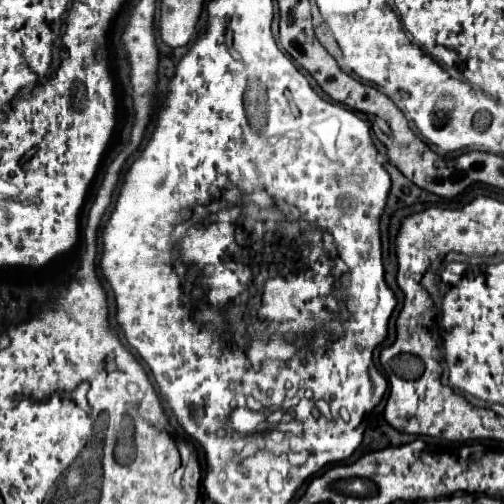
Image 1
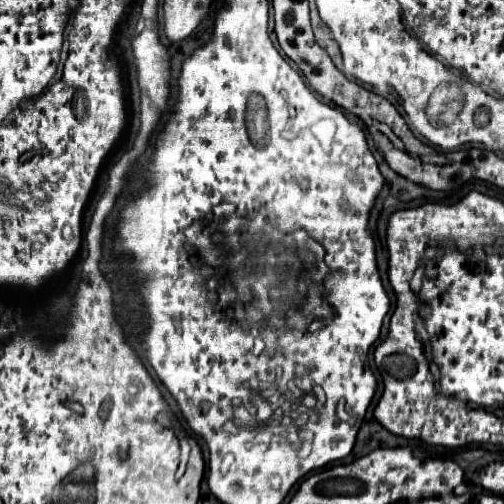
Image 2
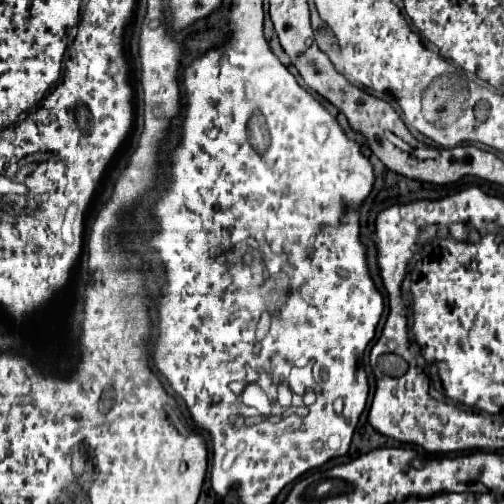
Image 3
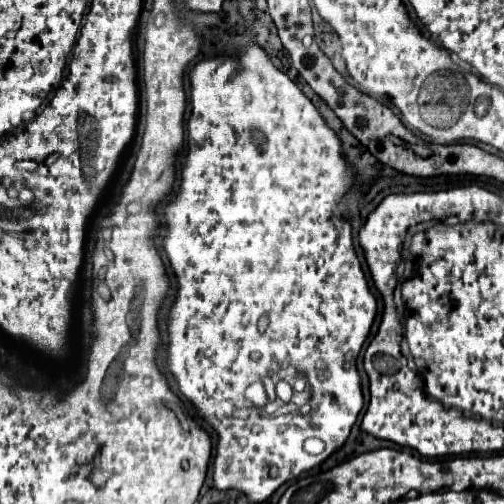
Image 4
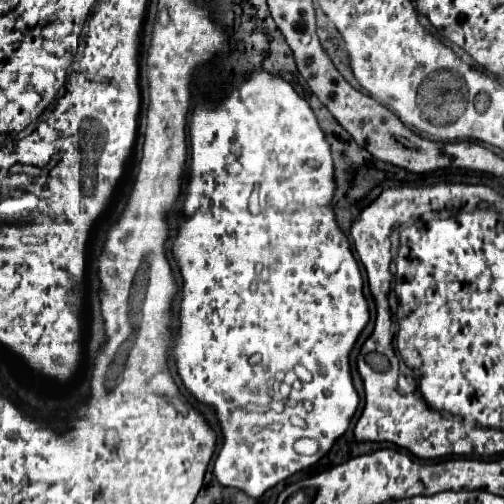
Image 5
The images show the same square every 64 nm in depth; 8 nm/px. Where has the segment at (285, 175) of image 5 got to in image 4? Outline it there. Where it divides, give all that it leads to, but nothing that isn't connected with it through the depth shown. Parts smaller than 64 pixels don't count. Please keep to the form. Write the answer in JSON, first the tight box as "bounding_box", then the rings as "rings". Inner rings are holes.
{"bounding_box":[164,44,376,502],"rings":[[[248,44],[246,52],[240,58],[210,58],[202,60],[194,66],[190,72],[190,84],[192,84],[192,116],[188,120],[188,154],[184,160],[182,168],[182,182],[180,182],[180,192],[174,202],[168,204],[166,208],[166,220],[168,220],[168,236],[164,240],[164,250],[168,254],[168,260],[174,268],[174,274],[178,278],[178,294],[176,302],[170,310],[170,320],[168,320],[168,334],[170,334],[170,344],[168,344],[168,370],[174,374],[178,380],[180,392],[198,408],[200,416],[210,422],[210,426],[218,432],[218,448],[216,448],[216,458],[214,458],[214,484],[218,490],[230,490],[236,488],[242,494],[248,496],[250,502],[264,502],[276,488],[280,488],[286,480],[296,478],[300,472],[314,468],[316,464],[324,462],[334,450],[338,450],[348,434],[352,424],[356,422],[358,412],[362,410],[364,398],[362,398],[361,379],[358,378],[356,366],[356,356],[370,332],[370,326],[376,316],[376,298],[368,290],[366,276],[362,272],[360,260],[354,252],[352,244],[352,227],[346,219],[346,215],[339,215],[338,203],[348,192],[348,188],[354,184],[352,172],[348,170],[344,158],[342,158],[342,146],[338,136],[326,126],[314,104],[302,94],[302,90],[284,74],[280,72],[266,52],[256,46]],[[276,362],[276,366],[290,364],[294,368],[302,368],[308,372],[310,382],[304,390],[310,412],[308,414],[286,414],[286,416],[262,416],[262,414],[250,414],[246,418],[236,416],[240,408],[250,406],[250,402],[244,396],[244,390],[252,382],[263,382],[264,376],[268,374],[268,365]],[[310,436],[320,438],[326,448],[318,456],[310,456],[302,450],[302,442]]]}

